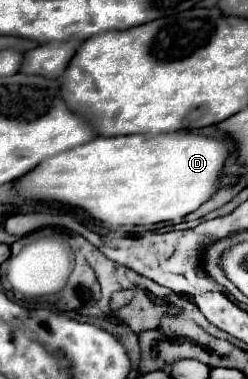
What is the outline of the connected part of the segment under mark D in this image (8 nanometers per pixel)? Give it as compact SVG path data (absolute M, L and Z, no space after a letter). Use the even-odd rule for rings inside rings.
M160 133L160 135L124 135L124 137L94 137L92 141L72 147L64 153L44 159L32 171L24 173L16 185L16 195L36 201L58 201L70 207L84 209L90 217L118 227L154 225L162 221L182 219L196 211L218 191L222 165L228 159L232 143L218 141L196 133Z

